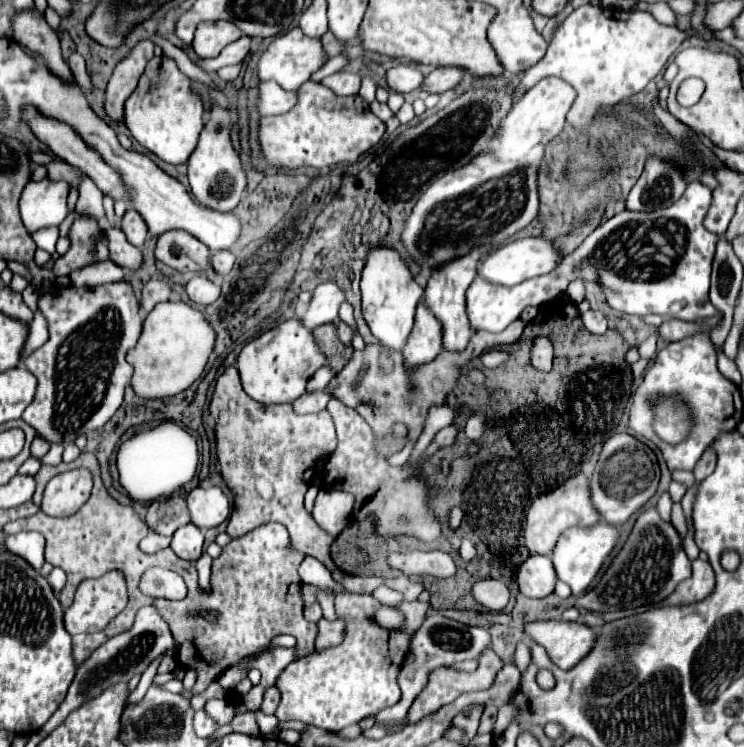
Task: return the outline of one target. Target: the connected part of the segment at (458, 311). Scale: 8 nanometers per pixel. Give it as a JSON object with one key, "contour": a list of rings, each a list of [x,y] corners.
{"contour":[[[472,250],[470,254],[466,254],[464,258],[458,258],[450,264],[446,264],[442,270],[436,270],[436,274],[432,274],[424,296],[422,296],[422,304],[438,318],[440,326],[442,326],[442,350],[446,352],[464,352],[464,348],[468,346],[470,338],[472,338],[472,328],[466,316],[466,298],[464,292],[468,290],[468,286],[472,284],[474,276],[476,276],[476,264],[480,260],[482,250]]]}

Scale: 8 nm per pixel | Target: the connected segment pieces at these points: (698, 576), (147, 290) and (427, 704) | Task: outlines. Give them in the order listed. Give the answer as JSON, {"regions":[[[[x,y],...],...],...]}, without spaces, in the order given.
{"regions":[[[[694,560],[692,562],[692,578],[682,582],[668,600],[662,602],[662,606],[688,606],[688,604],[696,604],[700,600],[704,600],[706,596],[712,594],[714,590],[714,570],[708,562],[702,560]]],[[[154,278],[142,290],[142,310],[150,312],[158,302],[166,302],[172,294],[172,286],[166,280]]],[[[489,649],[482,654],[478,670],[474,670],[474,672],[456,672],[450,668],[436,668],[430,674],[426,688],[420,692],[420,696],[410,706],[410,716],[408,716],[410,724],[420,720],[426,714],[436,712],[440,706],[450,704],[462,692],[488,688],[494,682],[496,672],[502,666],[504,666],[504,662],[498,658],[498,654]]]]}

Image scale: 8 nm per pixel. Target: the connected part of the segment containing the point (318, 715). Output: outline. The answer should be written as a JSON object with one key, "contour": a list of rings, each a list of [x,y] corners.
{"contour":[[[344,592],[336,596],[336,614],[348,622],[346,640],[336,648],[312,652],[310,656],[292,662],[276,680],[282,700],[276,710],[278,720],[300,720],[322,730],[342,730],[362,718],[376,714],[400,700],[396,674],[408,652],[412,632],[422,624],[428,604],[404,602],[398,608],[406,614],[406,624],[400,630],[386,630],[374,624],[372,612],[378,600],[370,594]]]}

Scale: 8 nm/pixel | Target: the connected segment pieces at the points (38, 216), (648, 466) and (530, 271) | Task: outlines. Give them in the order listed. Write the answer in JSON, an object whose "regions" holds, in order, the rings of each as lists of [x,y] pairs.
{"regions":[[[[48,178],[28,184],[20,198],[20,216],[30,234],[40,228],[60,226],[68,210],[68,182],[50,182]]],[[[614,434],[610,440],[606,440],[590,482],[592,504],[600,512],[602,520],[614,526],[622,526],[656,494],[658,482],[660,466],[656,454],[644,442],[630,434]]],[[[522,238],[522,240],[512,240],[496,250],[492,250],[480,264],[478,264],[478,276],[484,278],[486,282],[498,284],[498,286],[516,286],[524,280],[542,276],[552,272],[552,268],[556,266],[560,254],[556,252],[556,248],[552,246],[550,240],[544,238]]]]}

